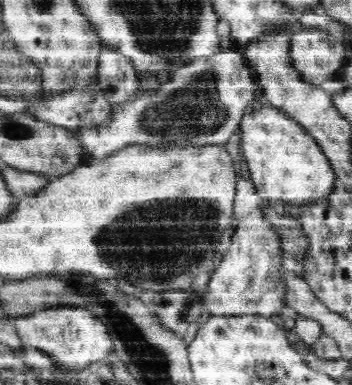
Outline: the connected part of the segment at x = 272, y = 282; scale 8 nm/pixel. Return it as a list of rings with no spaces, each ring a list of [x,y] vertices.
[[[266,203],[261,204],[239,223],[222,263],[210,276],[210,293],[202,302],[212,315],[273,316],[288,306],[288,282],[284,269],[284,242],[280,231],[266,214]]]

